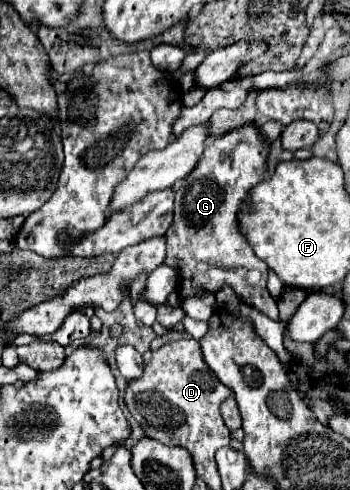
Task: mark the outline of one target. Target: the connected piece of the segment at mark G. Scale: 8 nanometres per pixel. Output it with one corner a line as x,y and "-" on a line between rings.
252,123
206,145
198,165
174,195
174,221
166,231
164,263
178,271
180,297
188,297
190,293
216,295
222,287
232,287
246,305
278,321
276,299
266,289
268,267
248,247
236,221
240,205
248,199
248,191
264,179
266,157
268,147
262,147
258,127

